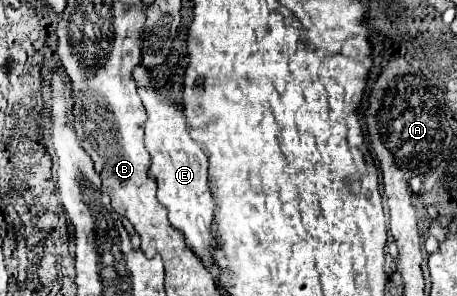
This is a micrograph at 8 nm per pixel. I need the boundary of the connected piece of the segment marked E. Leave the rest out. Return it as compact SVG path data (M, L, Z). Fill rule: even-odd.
M142 65L134 69L134 81L138 85L138 95L146 107L148 119L144 123L144 143L152 157L152 175L158 183L158 201L168 209L168 221L174 229L182 231L186 245L194 251L194 255L206 265L216 267L212 253L216 251L216 239L212 229L212 215L214 215L214 199L208 187L208 157L198 147L198 143L188 135L186 119L182 109L168 99L168 95L158 93L156 85L152 83L150 71Z

